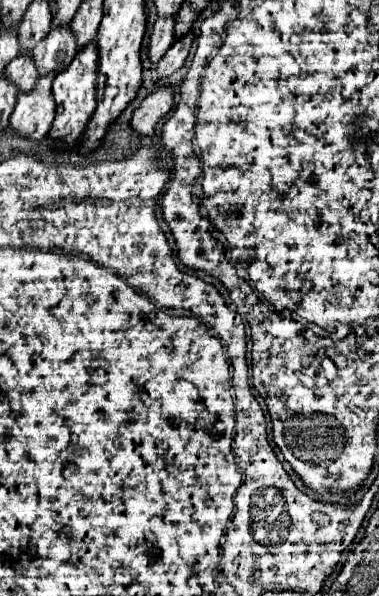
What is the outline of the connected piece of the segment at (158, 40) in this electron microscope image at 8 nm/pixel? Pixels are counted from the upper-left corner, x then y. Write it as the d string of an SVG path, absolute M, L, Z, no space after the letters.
M158 18L152 28L148 44L150 62L156 64L168 52L172 42L174 42L174 18Z

